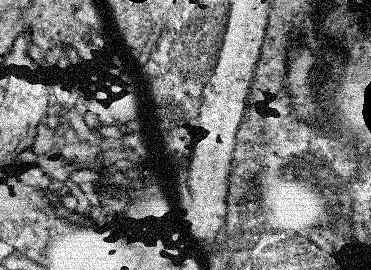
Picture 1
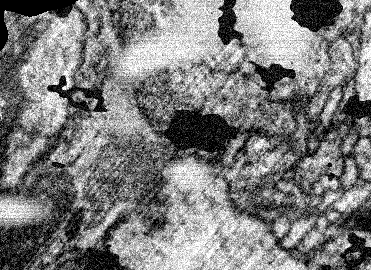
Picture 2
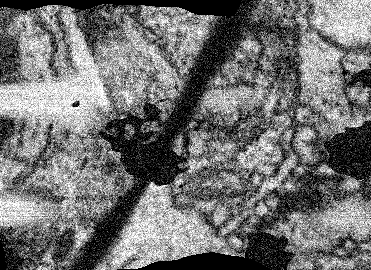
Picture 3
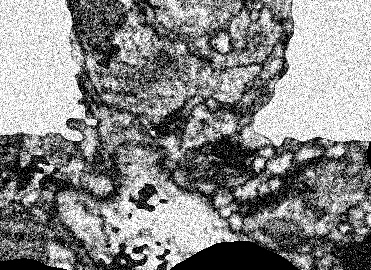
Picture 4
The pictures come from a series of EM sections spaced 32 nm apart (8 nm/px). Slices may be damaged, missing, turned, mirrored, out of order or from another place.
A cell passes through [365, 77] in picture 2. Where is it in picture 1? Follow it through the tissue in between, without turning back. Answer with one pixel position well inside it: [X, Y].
[14, 124]

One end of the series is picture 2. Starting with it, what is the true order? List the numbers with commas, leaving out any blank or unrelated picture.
2, 3, 4, 1

